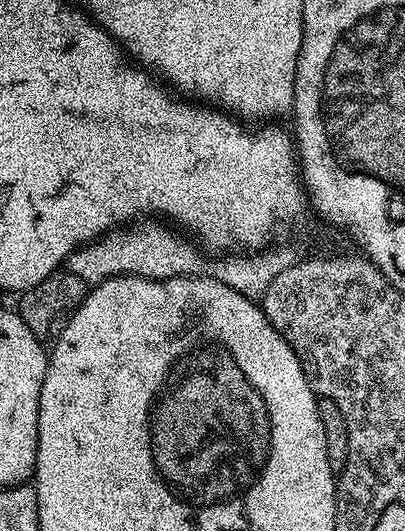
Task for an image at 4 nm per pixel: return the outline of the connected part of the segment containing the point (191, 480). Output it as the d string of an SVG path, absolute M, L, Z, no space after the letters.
M201 353L190 354L184 360L181 376L160 392L151 412L153 460L158 476L178 499L194 507L211 507L240 496L260 476L265 458L269 456L269 410L229 354L197 354Z

